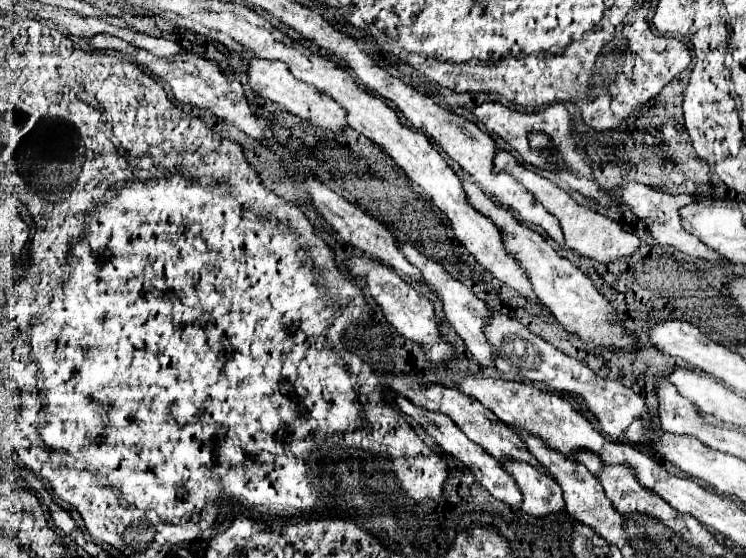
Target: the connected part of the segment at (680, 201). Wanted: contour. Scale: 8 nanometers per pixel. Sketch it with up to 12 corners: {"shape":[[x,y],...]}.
{"shape":[[645,184],[619,188],[621,204],[649,224],[661,246],[723,264],[725,258],[685,232],[679,208],[691,196],[671,196]]}

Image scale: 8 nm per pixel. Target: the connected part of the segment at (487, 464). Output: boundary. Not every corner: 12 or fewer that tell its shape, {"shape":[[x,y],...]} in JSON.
{"shape":[[405,396],[397,406],[447,454],[475,474],[491,496],[521,508],[509,472],[447,416],[427,412]]}

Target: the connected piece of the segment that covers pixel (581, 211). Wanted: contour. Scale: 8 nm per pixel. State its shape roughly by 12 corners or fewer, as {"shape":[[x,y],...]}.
{"shape":[[507,150],[495,166],[515,176],[559,222],[565,246],[601,264],[641,244],[611,218],[523,168]]}

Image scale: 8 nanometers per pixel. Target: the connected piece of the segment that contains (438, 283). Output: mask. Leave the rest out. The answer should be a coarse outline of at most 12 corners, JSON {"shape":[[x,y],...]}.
{"shape":[[411,244],[399,250],[439,294],[447,320],[485,368],[495,368],[483,336],[493,312],[439,262]]}

